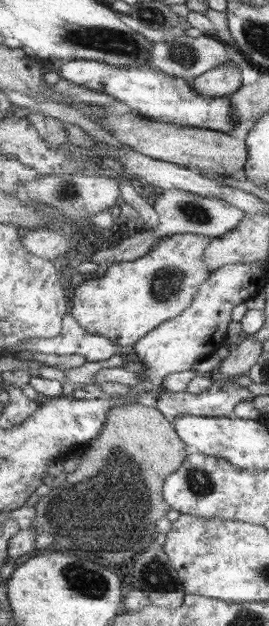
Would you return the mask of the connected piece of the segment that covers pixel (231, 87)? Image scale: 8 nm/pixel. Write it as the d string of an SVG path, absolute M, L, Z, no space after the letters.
M228 62L215 70L190 81L192 87L203 96L232 96L243 85L242 68L239 62Z

